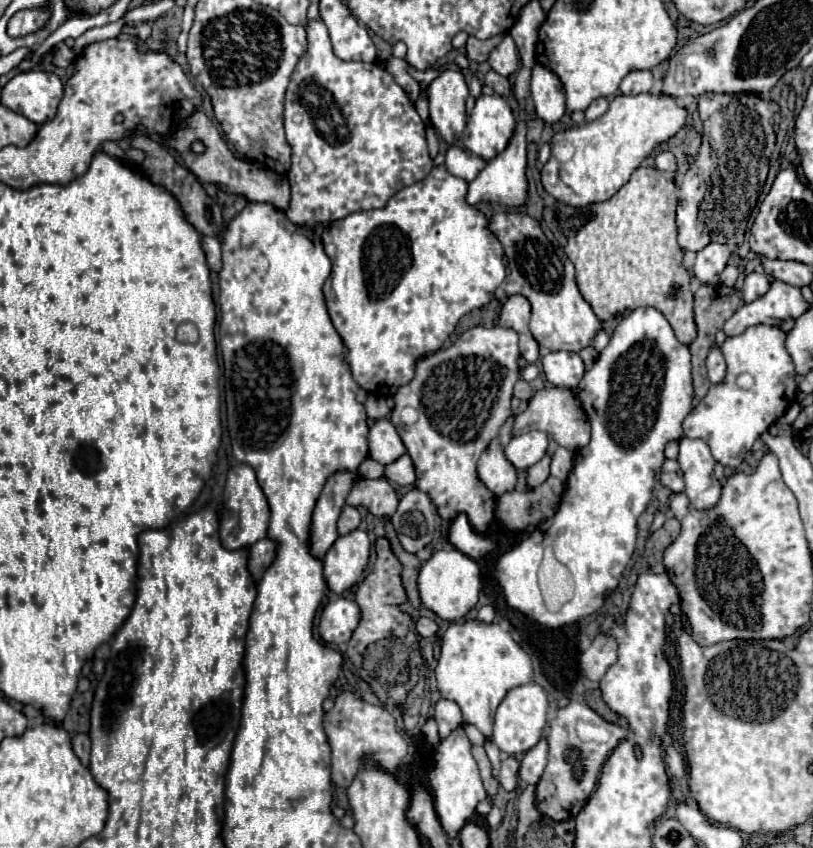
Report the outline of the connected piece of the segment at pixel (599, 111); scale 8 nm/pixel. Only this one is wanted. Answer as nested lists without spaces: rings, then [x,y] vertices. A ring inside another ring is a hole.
[[[605,97],[595,99],[595,101],[585,109],[585,119],[587,119],[587,121],[595,121],[599,115],[603,115],[603,111],[607,111],[607,105],[609,105],[609,99],[605,99]]]

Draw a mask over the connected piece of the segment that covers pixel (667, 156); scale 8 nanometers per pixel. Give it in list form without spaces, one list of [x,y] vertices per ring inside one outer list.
[[[661,151],[661,153],[657,153],[657,157],[655,157],[655,167],[661,169],[661,171],[667,171],[667,173],[673,173],[673,171],[677,169],[675,155],[669,153],[669,151]]]

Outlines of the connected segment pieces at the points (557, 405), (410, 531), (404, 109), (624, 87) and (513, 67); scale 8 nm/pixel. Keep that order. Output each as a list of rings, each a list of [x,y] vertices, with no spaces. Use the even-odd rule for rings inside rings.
[[[551,385],[543,387],[541,391],[537,391],[529,399],[527,409],[523,413],[519,413],[515,419],[513,435],[521,435],[521,433],[527,433],[531,429],[547,431],[549,437],[553,437],[559,445],[567,447],[569,451],[583,449],[591,439],[591,427],[587,423],[587,417],[583,415],[581,403],[577,401],[577,397],[571,389],[563,389],[563,387],[551,387]]]
[[[413,489],[399,501],[391,523],[405,551],[417,553],[431,543],[435,533],[435,515],[431,511],[431,499],[427,493]]]
[[[321,17],[305,23],[307,49],[301,55],[285,93],[285,135],[291,145],[291,169],[287,173],[291,185],[291,205],[285,215],[291,223],[305,227],[329,225],[351,213],[379,209],[391,195],[425,179],[433,169],[427,153],[425,127],[405,91],[377,63],[343,61],[335,55],[329,31]]]
[[[631,71],[621,81],[621,93],[623,95],[641,95],[653,91],[653,75],[651,71]]]
[[[507,33],[503,37],[503,41],[491,51],[489,55],[489,65],[493,71],[497,71],[499,75],[513,75],[517,69],[519,69],[519,53],[517,53],[517,47],[515,47],[515,41],[513,37]]]

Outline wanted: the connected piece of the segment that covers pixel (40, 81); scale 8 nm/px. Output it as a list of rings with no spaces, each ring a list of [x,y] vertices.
[[[27,71],[15,75],[1,91],[1,103],[25,115],[37,125],[51,121],[63,99],[63,83],[49,71]]]

